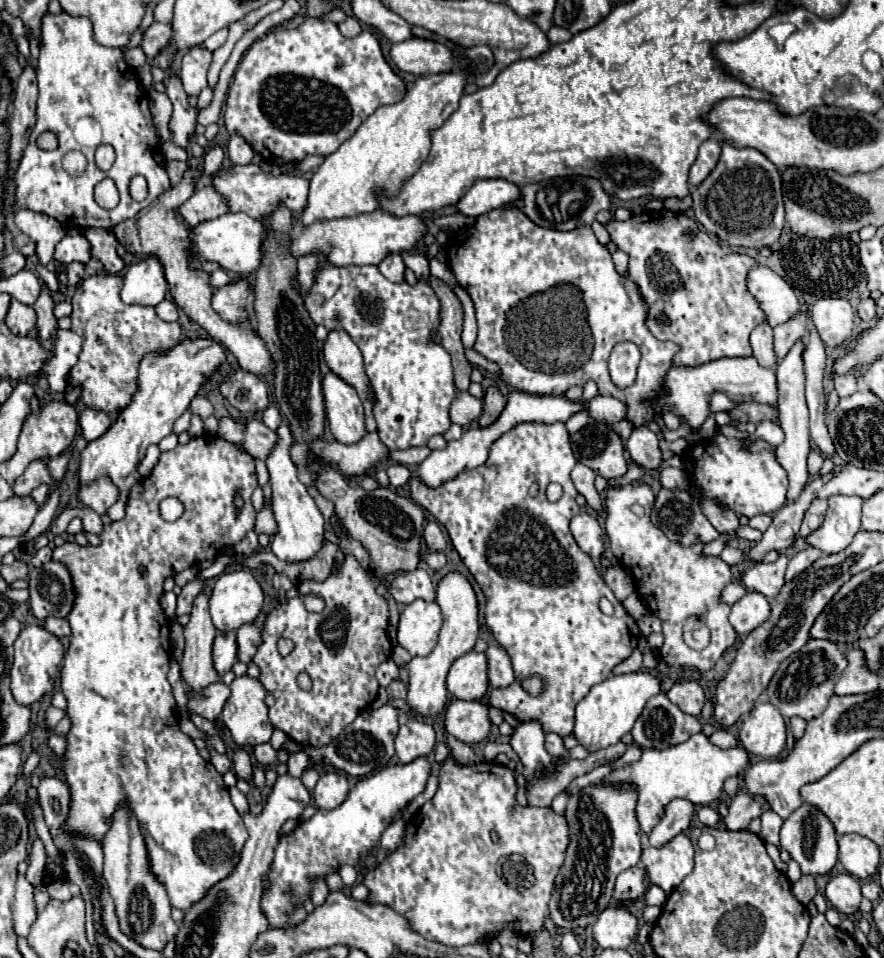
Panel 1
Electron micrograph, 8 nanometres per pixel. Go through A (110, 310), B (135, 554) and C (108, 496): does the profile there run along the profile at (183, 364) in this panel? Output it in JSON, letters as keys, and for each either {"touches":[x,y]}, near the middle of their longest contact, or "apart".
{"A":{"touches":[138,375]},"B":{"touches":[126,501]},"C":{"touches":[112,482]}}

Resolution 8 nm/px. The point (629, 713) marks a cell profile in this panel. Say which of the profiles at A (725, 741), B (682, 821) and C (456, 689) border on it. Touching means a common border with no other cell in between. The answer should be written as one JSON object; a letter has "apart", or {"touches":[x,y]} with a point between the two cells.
{"A":"apart","B":"apart","C":"apart"}

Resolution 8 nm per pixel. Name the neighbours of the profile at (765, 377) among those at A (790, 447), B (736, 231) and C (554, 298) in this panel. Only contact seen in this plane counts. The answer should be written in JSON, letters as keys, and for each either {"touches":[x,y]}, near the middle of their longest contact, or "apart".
{"A":{"touches":[776,385]},"B":"apart","C":{"touches":[664,392]}}

